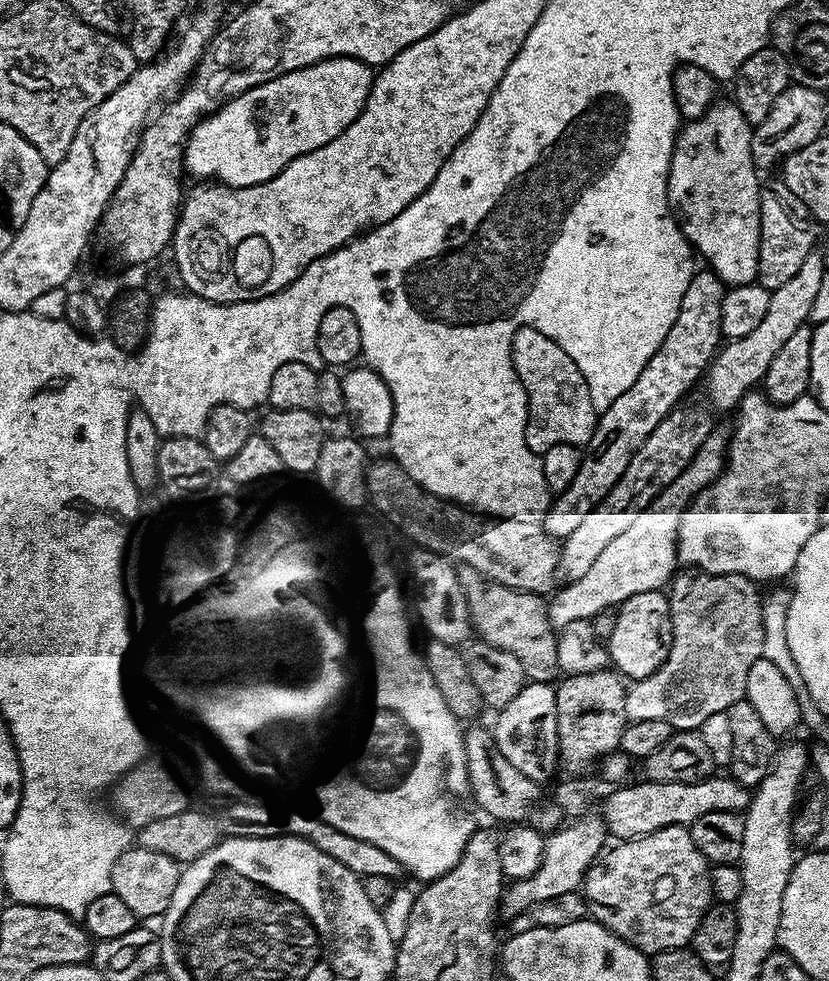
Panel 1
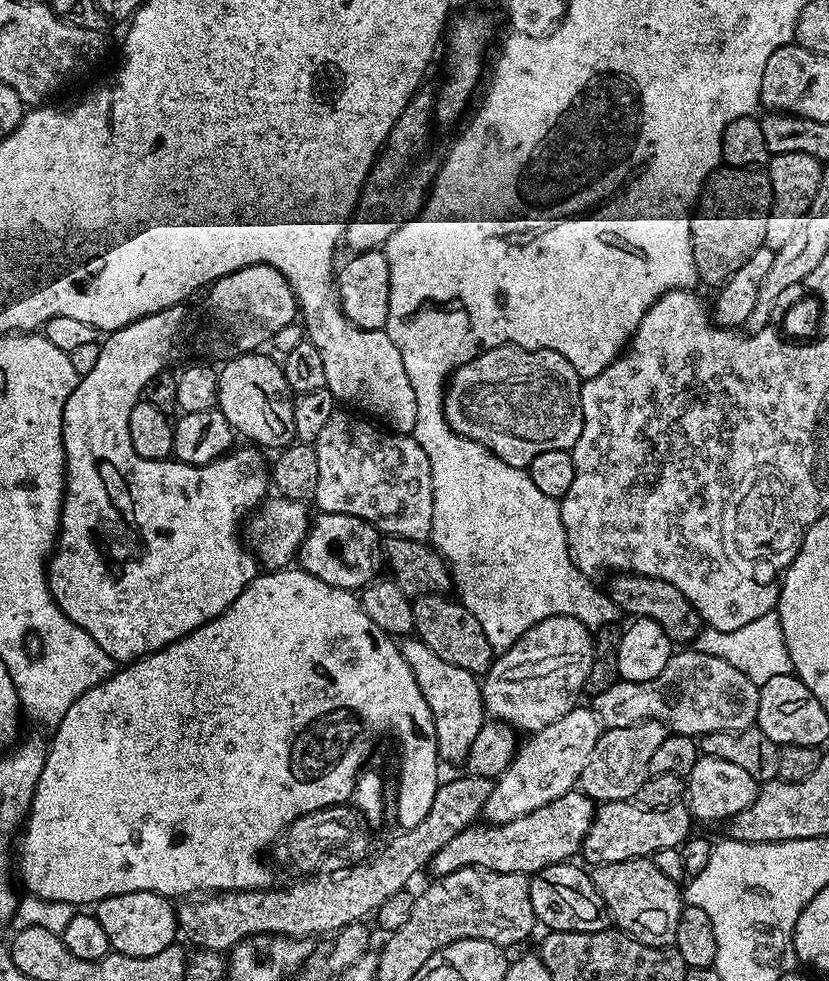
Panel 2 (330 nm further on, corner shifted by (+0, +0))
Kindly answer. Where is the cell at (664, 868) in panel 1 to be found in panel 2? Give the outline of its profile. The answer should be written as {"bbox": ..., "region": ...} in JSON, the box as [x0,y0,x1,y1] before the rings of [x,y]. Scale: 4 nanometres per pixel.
{"bbox":[591,858,682,948],"region":[[[650,858],[595,865],[591,873],[594,886],[608,908],[611,923],[643,944],[663,948],[673,943],[678,930],[682,892]]]}

